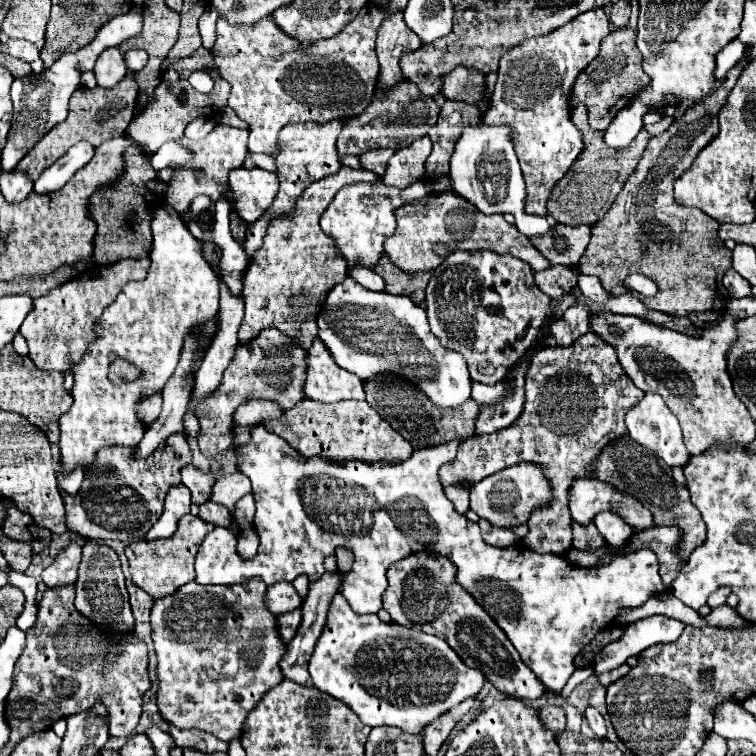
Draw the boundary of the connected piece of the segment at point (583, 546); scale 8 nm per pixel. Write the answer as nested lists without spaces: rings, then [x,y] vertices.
[[[573,522],[573,548],[591,552],[591,550],[605,548],[605,540],[603,536],[599,536],[593,522],[589,526],[579,526]]]

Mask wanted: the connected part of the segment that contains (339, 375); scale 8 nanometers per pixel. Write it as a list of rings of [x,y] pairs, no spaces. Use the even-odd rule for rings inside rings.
[[[319,338],[307,350],[305,374],[305,398],[327,404],[339,400],[365,400],[363,382],[355,374],[339,368]]]

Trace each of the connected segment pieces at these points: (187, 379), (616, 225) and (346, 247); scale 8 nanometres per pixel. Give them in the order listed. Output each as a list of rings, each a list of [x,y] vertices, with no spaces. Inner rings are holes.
[[[213,318],[211,322],[207,322],[205,326],[197,328],[193,334],[189,334],[189,336],[185,338],[185,344],[183,344],[183,350],[181,350],[181,360],[179,360],[179,364],[177,364],[173,376],[171,376],[169,382],[165,384],[163,392],[161,392],[161,396],[163,396],[163,410],[161,410],[159,418],[155,420],[155,424],[151,424],[151,426],[147,428],[143,440],[137,444],[135,454],[133,454],[135,460],[139,460],[139,458],[143,460],[143,458],[151,456],[151,452],[155,452],[155,448],[157,448],[167,436],[171,436],[171,434],[175,434],[175,432],[183,432],[183,422],[181,422],[181,418],[183,418],[183,412],[185,412],[185,408],[187,408],[189,394],[191,394],[191,388],[193,388],[193,376],[191,376],[191,364],[193,364],[193,362],[191,362],[191,360],[197,356],[197,352],[195,352],[195,350],[197,350],[197,340],[195,340],[195,336],[197,336],[197,334],[203,334],[205,340],[209,342],[211,336],[215,334],[215,330],[217,330],[217,326],[215,326],[215,318]]]
[[[745,60],[727,72],[727,80],[711,92],[711,96],[695,102],[681,118],[675,118],[661,136],[649,142],[637,170],[625,182],[611,210],[593,226],[591,242],[579,262],[581,274],[595,274],[611,294],[633,294],[649,310],[695,320],[711,314],[717,306],[717,318],[723,316],[723,304],[729,296],[721,278],[731,266],[731,250],[717,236],[717,220],[711,220],[711,216],[697,208],[685,208],[673,200],[673,182],[693,164],[697,154],[717,134],[717,112],[725,104],[725,98],[735,86],[743,66]],[[631,272],[649,276],[659,288],[657,294],[645,298],[639,292],[631,292],[625,286],[625,278]]]
[[[417,182],[407,190],[387,188],[385,184],[351,184],[341,188],[335,198],[331,200],[329,208],[325,210],[320,218],[322,230],[331,236],[337,244],[337,252],[347,262],[347,270],[351,272],[357,264],[365,266],[369,270],[375,268],[375,264],[381,260],[383,254],[383,240],[393,234],[395,230],[395,208],[403,206],[405,202],[419,200],[427,194],[431,194],[433,188],[427,182]]]

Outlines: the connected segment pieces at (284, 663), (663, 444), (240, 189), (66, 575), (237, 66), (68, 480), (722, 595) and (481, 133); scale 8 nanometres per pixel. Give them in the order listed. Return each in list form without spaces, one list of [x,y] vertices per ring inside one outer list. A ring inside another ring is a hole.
[[[339,572],[335,574],[323,574],[323,578],[319,578],[317,582],[311,582],[309,586],[309,594],[303,602],[303,622],[295,634],[295,638],[289,642],[287,646],[287,654],[283,656],[281,660],[281,670],[283,670],[283,676],[291,682],[297,682],[297,684],[307,684],[309,682],[309,672],[307,672],[307,664],[309,664],[309,658],[311,658],[311,652],[323,632],[323,624],[325,624],[325,618],[327,618],[327,610],[329,610],[329,604],[333,600],[333,596],[339,592],[341,588],[341,576]]]
[[[645,394],[645,398],[643,398],[635,408],[631,408],[631,410],[627,412],[625,420],[627,420],[629,436],[631,436],[637,444],[641,444],[641,446],[653,450],[661,460],[665,460],[665,464],[667,464],[669,468],[687,464],[689,452],[687,452],[685,444],[683,444],[679,422],[677,422],[677,418],[671,414],[671,410],[667,408],[667,404],[663,402],[661,396],[657,396],[657,394]]]
[[[235,168],[229,176],[229,188],[239,218],[251,224],[273,202],[279,190],[279,180],[275,174],[261,168]]]
[[[69,540],[67,546],[59,550],[53,564],[43,570],[43,582],[49,588],[73,584],[77,580],[79,562],[81,562],[81,546],[75,540]]]
[[[369,2],[357,14],[357,18],[351,20],[343,28],[343,32],[339,32],[339,36],[313,42],[307,46],[283,34],[271,18],[265,18],[253,26],[245,26],[245,24],[231,26],[223,18],[219,18],[217,20],[217,40],[211,48],[211,56],[213,56],[215,70],[219,72],[219,76],[231,84],[229,108],[233,108],[235,114],[241,120],[249,122],[251,126],[249,150],[275,156],[279,128],[291,122],[327,124],[331,120],[347,120],[351,116],[359,116],[369,106],[371,96],[377,86],[379,62],[375,54],[375,32],[387,17],[387,12],[385,16],[379,6]]]
[[[57,461],[56,475],[57,475],[57,484],[59,488],[63,488],[67,494],[75,494],[79,492],[81,484],[85,478],[85,470],[77,468],[75,472],[71,472],[69,476],[64,476],[63,468],[60,464],[61,462]]]
[[[721,588],[719,592],[715,592],[715,594],[711,594],[711,596],[709,596],[709,600],[707,600],[707,606],[709,606],[709,608],[723,606],[729,594],[731,594],[731,590],[729,590],[729,588]]]
[[[489,72],[485,74],[485,98],[479,104],[479,124],[475,126],[467,126],[457,144],[455,144],[455,152],[451,156],[451,182],[453,182],[453,190],[463,196],[465,200],[469,200],[471,204],[475,204],[483,214],[505,214],[511,212],[515,216],[515,224],[517,228],[525,234],[525,236],[537,236],[543,232],[549,232],[551,224],[547,220],[547,216],[531,216],[527,212],[523,212],[523,200],[525,200],[525,180],[521,174],[521,166],[519,160],[515,156],[515,144],[513,144],[513,136],[515,132],[511,132],[511,128],[507,128],[507,124],[501,126],[491,126],[485,124],[483,116],[489,108],[491,102],[491,92],[495,88],[495,80],[497,80],[497,72]]]

